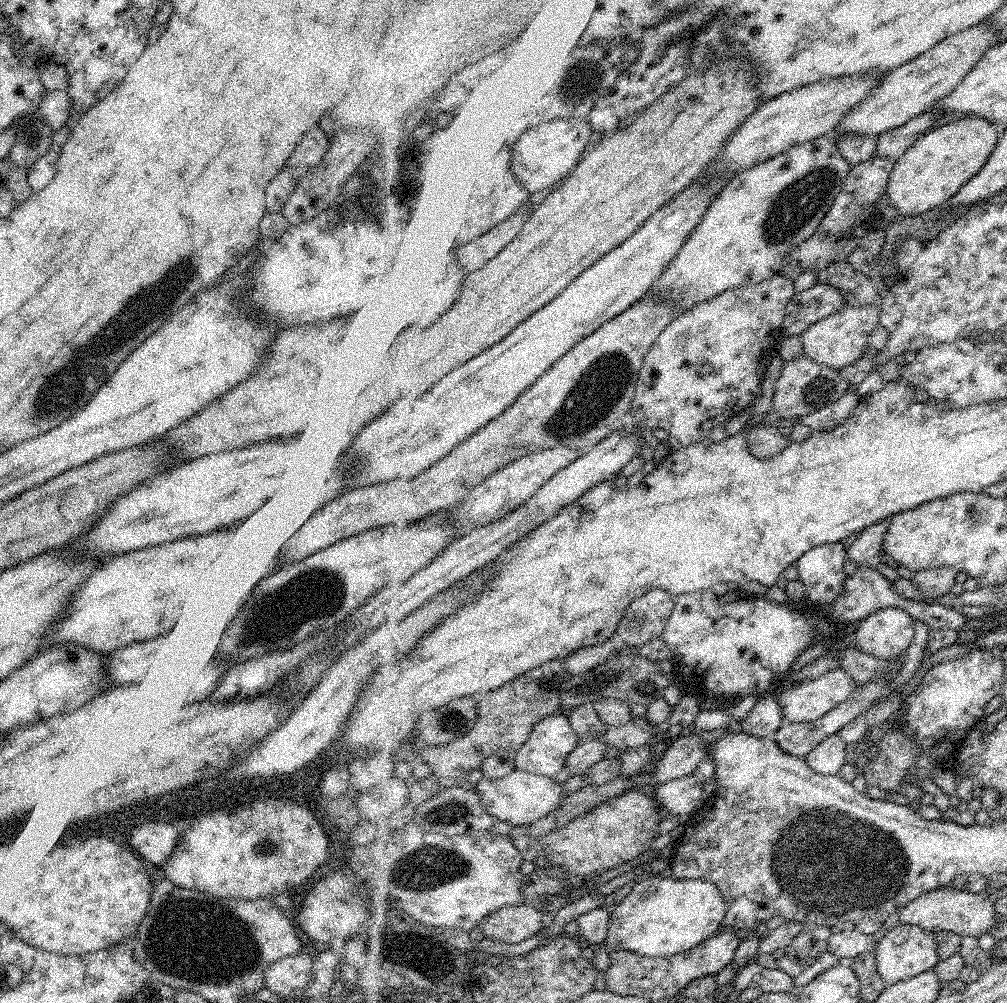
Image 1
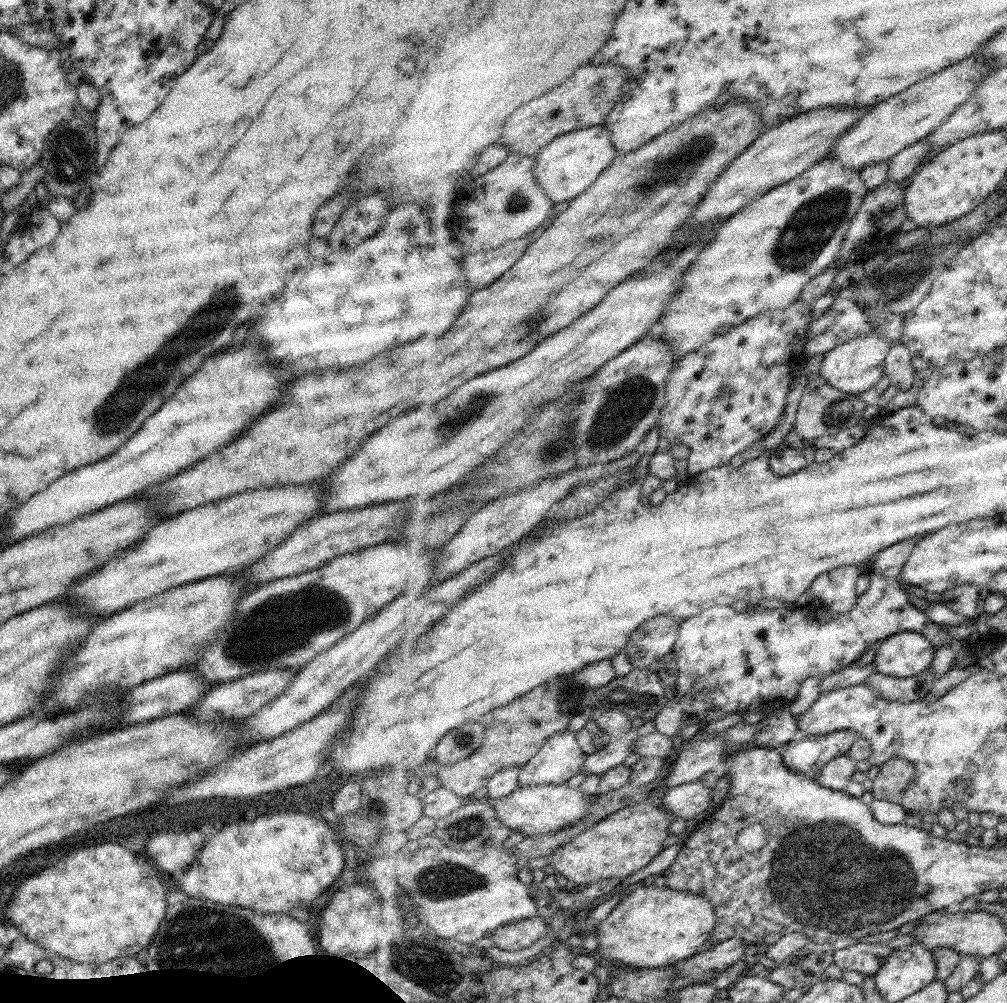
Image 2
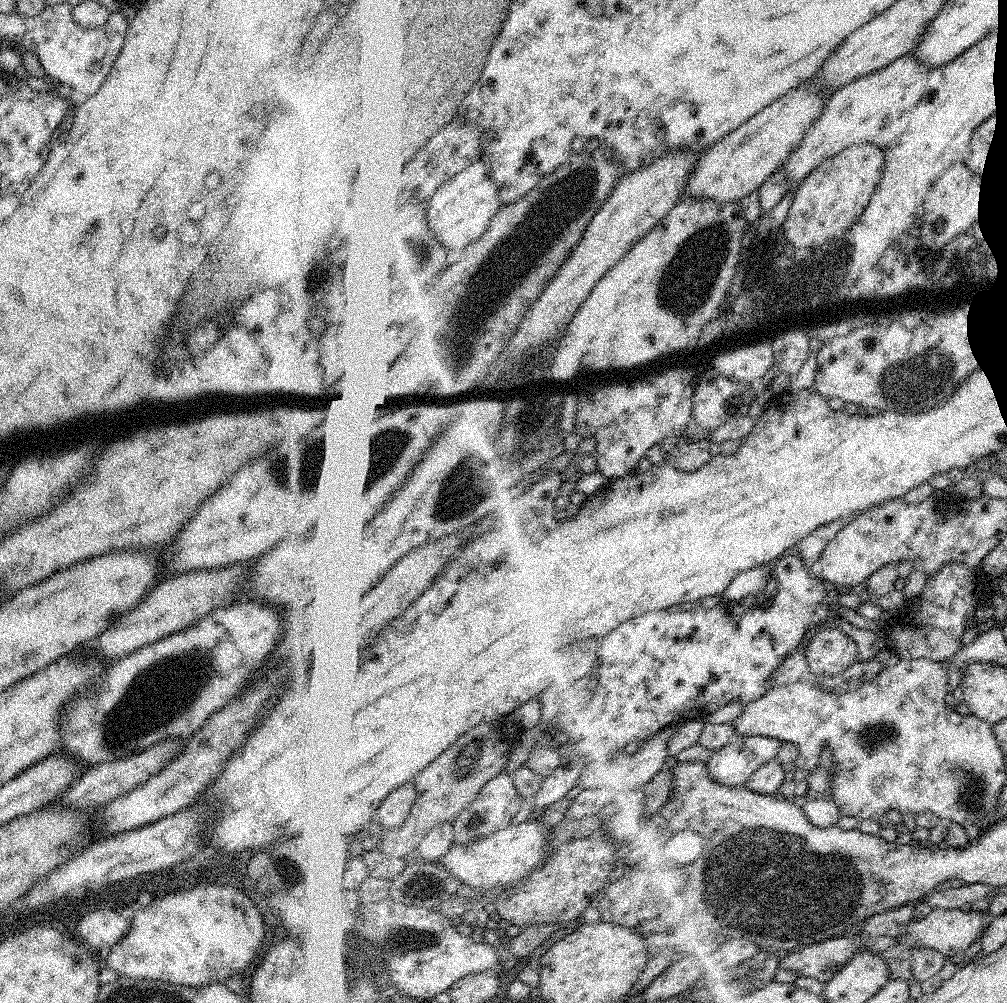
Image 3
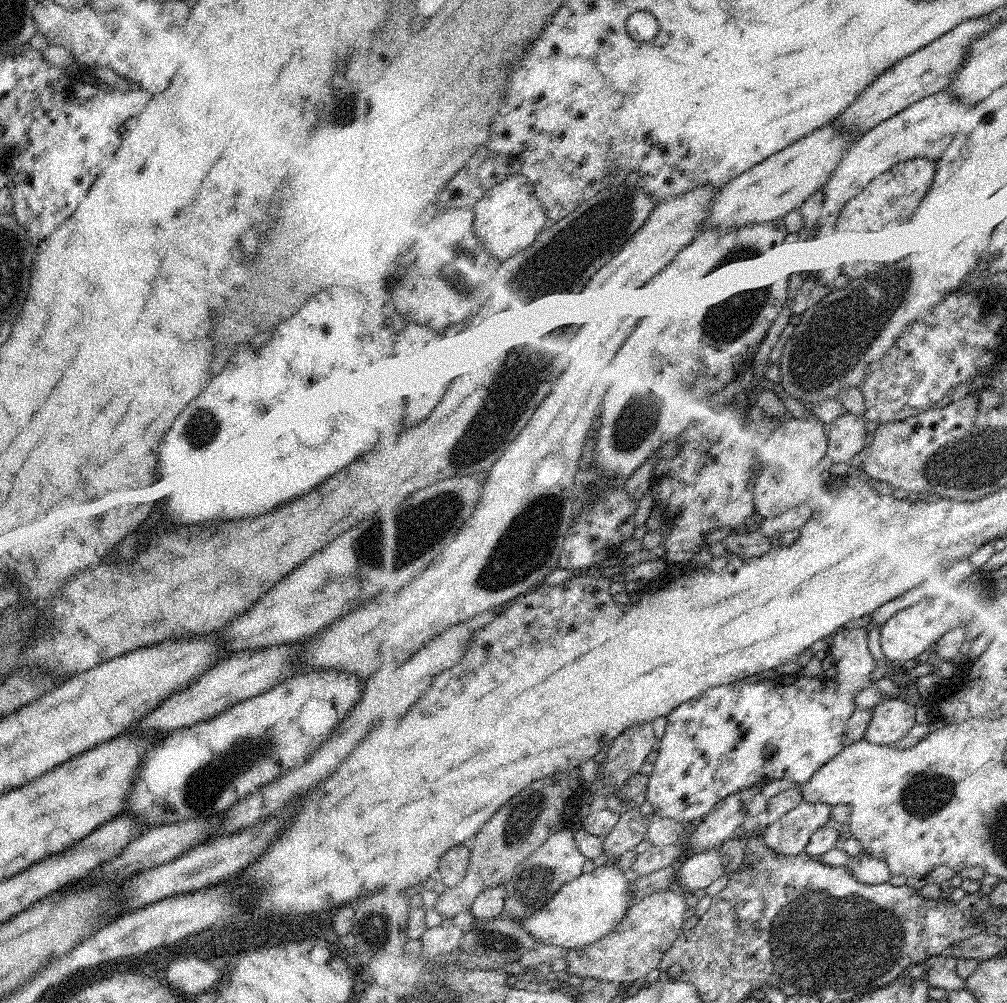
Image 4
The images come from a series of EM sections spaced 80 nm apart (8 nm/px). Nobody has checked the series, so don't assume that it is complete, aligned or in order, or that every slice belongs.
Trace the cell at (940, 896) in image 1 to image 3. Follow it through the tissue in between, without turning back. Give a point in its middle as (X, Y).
(950, 932)

